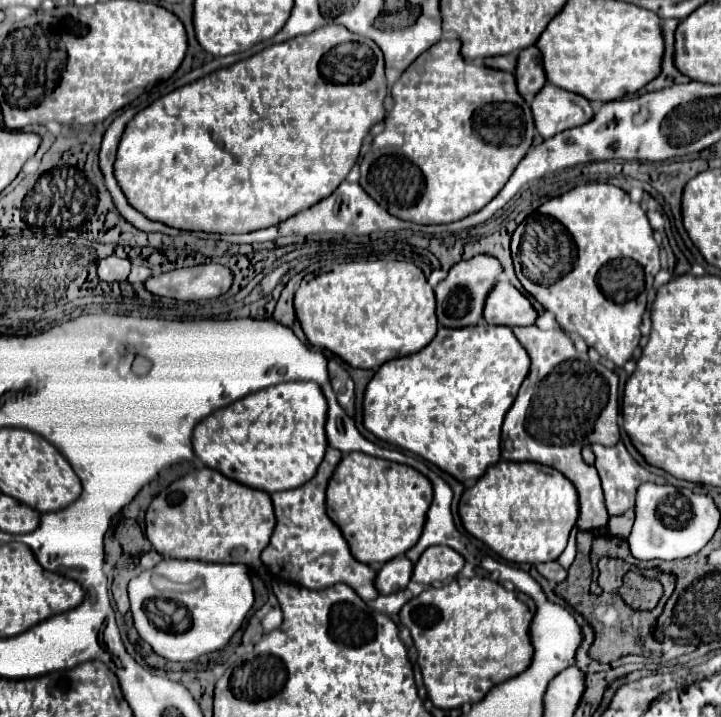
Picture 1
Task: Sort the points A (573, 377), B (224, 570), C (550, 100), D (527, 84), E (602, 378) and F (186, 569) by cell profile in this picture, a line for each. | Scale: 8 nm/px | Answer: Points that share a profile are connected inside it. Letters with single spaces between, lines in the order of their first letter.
A E
B F
C
D

